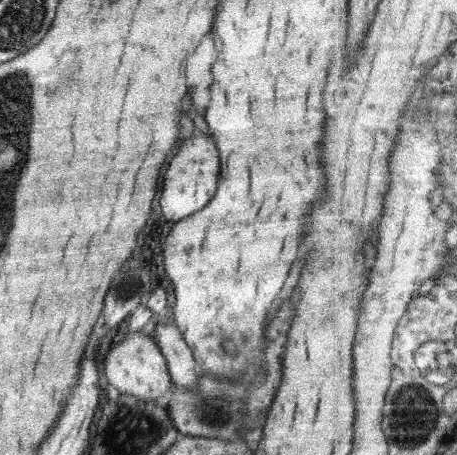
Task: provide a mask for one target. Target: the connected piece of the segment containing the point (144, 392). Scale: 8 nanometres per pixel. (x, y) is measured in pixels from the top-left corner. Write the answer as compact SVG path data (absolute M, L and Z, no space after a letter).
M148 329L125 331L124 337L113 345L104 360L104 374L110 389L138 398L140 402L154 402L173 386L166 360L156 339Z

